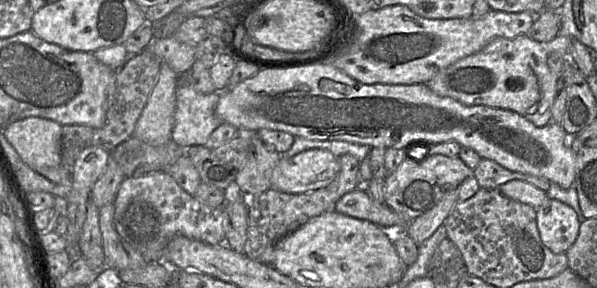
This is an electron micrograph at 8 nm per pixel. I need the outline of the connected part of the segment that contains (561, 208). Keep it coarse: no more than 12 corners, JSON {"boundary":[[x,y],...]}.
{"boundary":[[548,198],[536,209],[541,241],[566,253],[581,221],[569,205]]}

